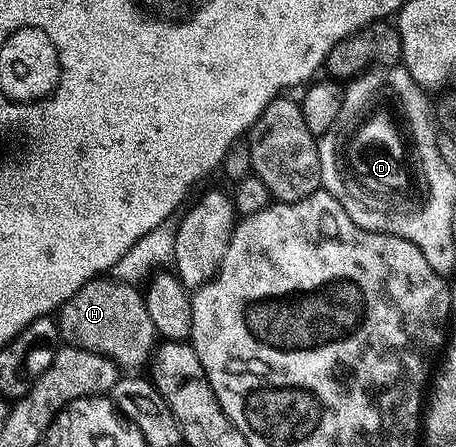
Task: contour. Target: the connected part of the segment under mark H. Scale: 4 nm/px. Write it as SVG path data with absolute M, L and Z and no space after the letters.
M96 277L84 284L59 309L56 321L61 339L69 347L102 354L124 370L145 367L158 344L143 293L135 285L115 278Z

